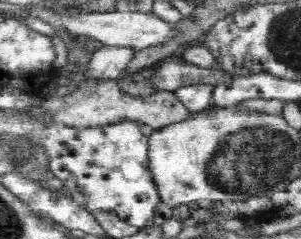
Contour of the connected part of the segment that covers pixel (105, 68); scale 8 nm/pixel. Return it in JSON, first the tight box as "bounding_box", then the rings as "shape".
{"bounding_box":[83,46,135,80],"shape":[[[103,46],[96,50],[91,57],[90,63],[83,76],[95,77],[96,80],[105,80],[105,78],[117,79],[129,66],[134,58],[135,50],[125,46]]]}

